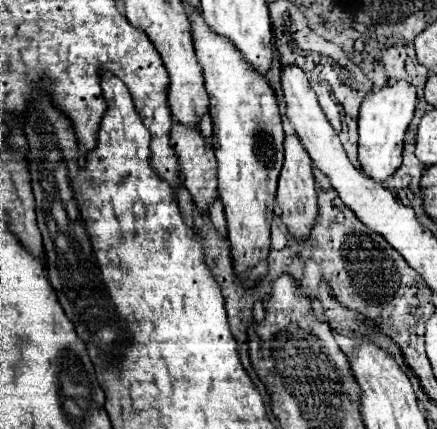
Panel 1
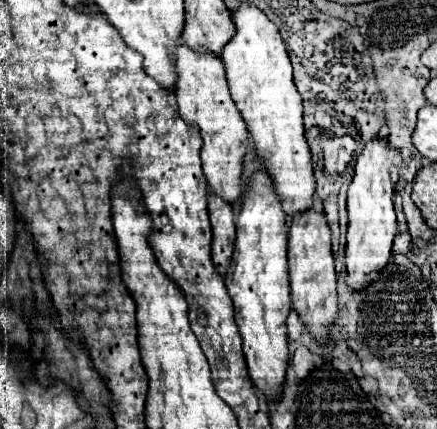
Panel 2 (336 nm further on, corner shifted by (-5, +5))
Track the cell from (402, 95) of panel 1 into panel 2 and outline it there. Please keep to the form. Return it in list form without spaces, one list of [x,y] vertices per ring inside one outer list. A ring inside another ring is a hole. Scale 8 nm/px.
[[[373,137],[365,143],[363,153],[355,163],[355,175],[347,191],[347,283],[349,287],[361,287],[365,281],[375,281],[381,267],[387,265],[391,255],[393,237],[397,233],[397,219],[393,211],[393,191],[395,191],[395,171],[403,165],[401,153],[389,145],[387,139]]]

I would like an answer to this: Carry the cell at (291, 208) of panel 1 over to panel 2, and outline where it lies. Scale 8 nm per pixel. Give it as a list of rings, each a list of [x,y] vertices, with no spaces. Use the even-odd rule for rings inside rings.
[[[309,207],[307,211],[295,213],[289,227],[289,281],[291,281],[291,301],[293,309],[299,313],[301,321],[309,327],[309,333],[323,341],[329,333],[329,323],[337,315],[337,273],[335,259],[331,251],[331,229],[323,211]]]

